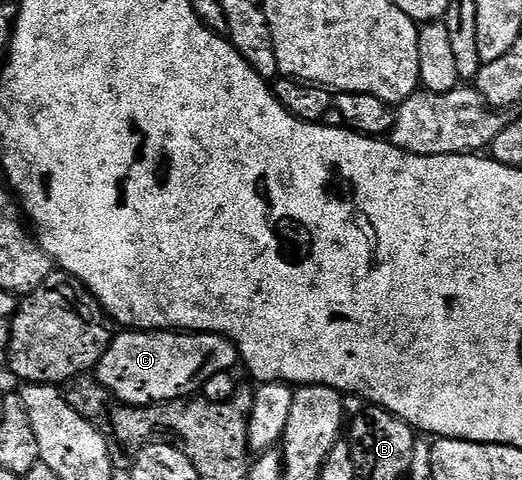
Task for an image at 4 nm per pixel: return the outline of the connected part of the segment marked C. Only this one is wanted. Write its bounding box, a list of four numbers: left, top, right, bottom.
[94,329,241,406]

